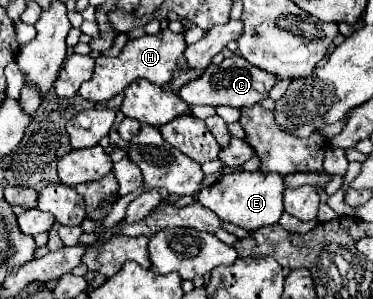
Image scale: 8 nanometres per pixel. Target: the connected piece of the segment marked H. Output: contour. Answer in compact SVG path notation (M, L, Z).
M168 28L166 30L160 30L158 34L150 36L150 34L144 34L140 38L134 38L134 40L128 40L126 46L122 48L122 52L114 58L104 58L104 56L98 56L96 58L96 68L94 68L94 76L84 82L80 86L80 94L82 98L90 100L90 102L106 102L110 100L112 96L116 94L122 94L124 88L138 80L138 78L146 78L150 80L152 84L158 84L158 86L164 86L170 82L172 78L172 72L176 68L184 68L186 66L186 60L184 60L184 50L186 50L186 42L184 42L184 34L174 34L170 32Z

